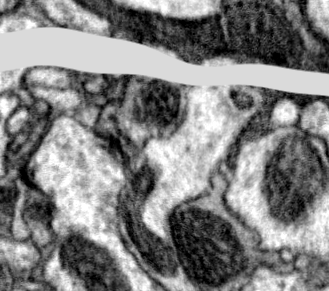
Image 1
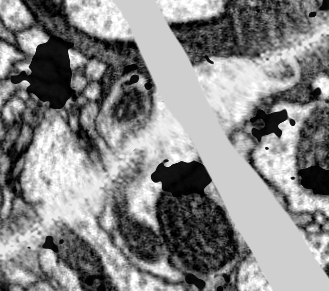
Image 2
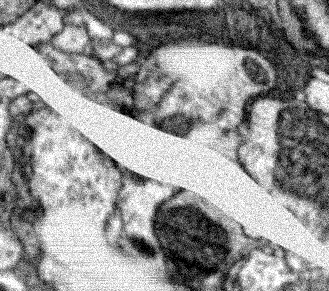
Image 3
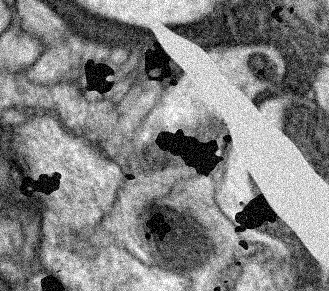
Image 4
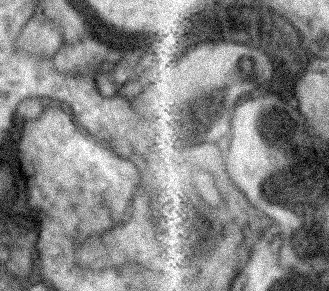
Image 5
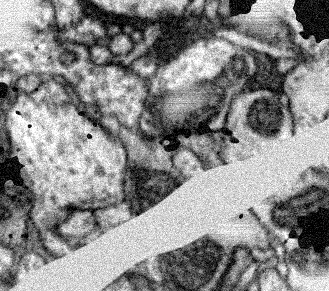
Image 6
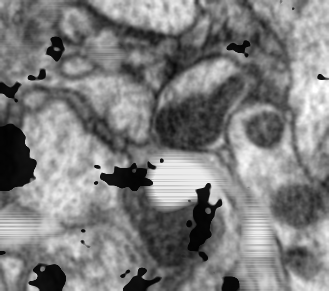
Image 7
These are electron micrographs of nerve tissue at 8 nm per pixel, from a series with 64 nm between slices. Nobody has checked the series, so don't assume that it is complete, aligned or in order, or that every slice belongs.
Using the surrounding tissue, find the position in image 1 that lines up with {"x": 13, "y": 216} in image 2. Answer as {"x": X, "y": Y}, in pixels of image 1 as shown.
{"x": 25, "y": 208}

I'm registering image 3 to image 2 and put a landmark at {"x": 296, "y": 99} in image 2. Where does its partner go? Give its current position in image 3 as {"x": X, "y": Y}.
{"x": 271, "y": 102}

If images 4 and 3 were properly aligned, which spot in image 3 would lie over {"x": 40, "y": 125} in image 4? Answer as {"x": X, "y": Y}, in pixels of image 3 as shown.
{"x": 50, "y": 116}

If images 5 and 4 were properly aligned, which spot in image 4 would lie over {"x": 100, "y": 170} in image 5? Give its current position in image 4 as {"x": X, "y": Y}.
{"x": 88, "y": 169}

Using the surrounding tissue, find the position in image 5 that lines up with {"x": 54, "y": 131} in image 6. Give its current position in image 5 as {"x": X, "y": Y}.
{"x": 65, "y": 160}

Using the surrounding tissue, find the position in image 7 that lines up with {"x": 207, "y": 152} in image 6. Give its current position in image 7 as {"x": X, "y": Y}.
{"x": 220, "y": 169}

